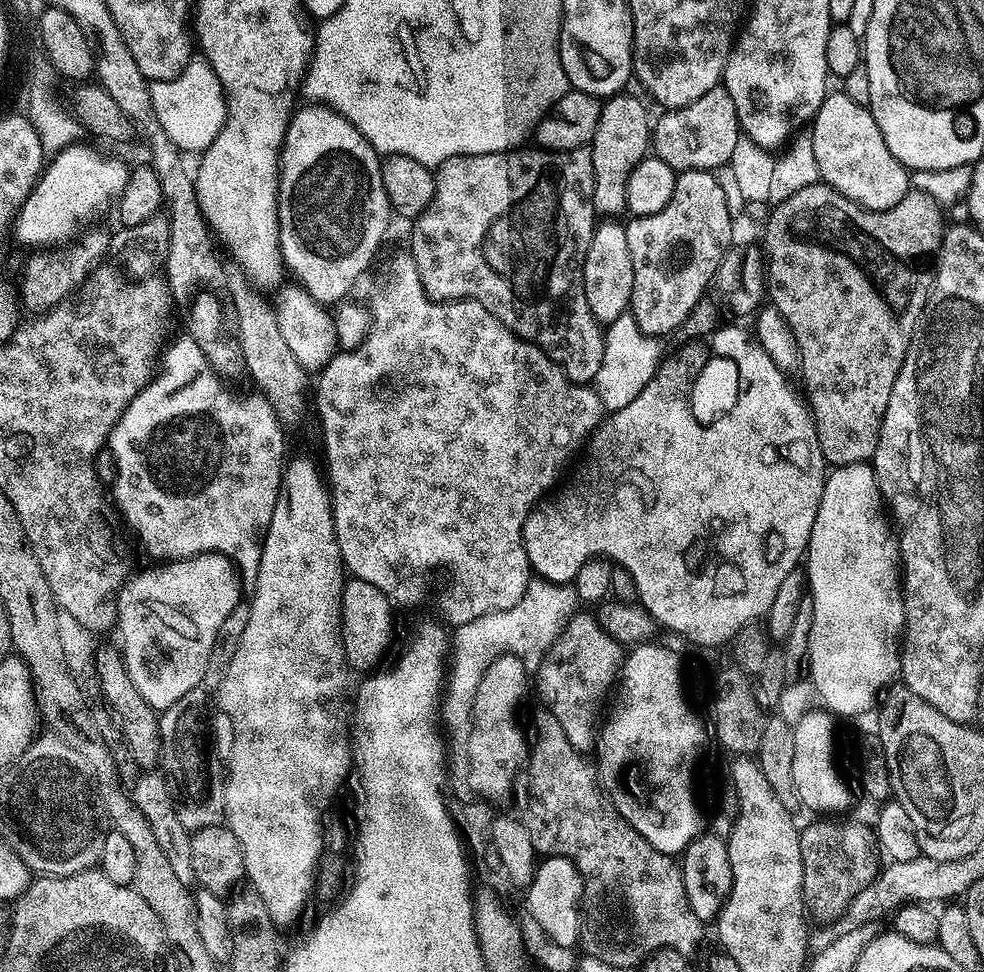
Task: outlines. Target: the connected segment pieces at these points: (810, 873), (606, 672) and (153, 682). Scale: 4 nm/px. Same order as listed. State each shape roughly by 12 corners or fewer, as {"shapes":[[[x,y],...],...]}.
{"shapes":[[[871,827],[800,828],[809,913],[836,920],[876,877]],[[577,614],[538,669],[547,711],[579,752],[625,655]],[[217,552],[116,593],[126,670],[152,708],[201,687],[242,603]]]}

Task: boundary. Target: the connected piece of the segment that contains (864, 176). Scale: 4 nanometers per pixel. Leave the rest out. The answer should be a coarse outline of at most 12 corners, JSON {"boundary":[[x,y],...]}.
{"boundary":[[832,90],[810,121],[821,181],[886,210],[910,191],[871,108]]}

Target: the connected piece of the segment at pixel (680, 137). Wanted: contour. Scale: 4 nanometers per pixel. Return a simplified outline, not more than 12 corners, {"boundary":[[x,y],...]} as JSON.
{"boundary":[[722,86],[665,111],[650,148],[678,174],[729,163],[742,141]]}

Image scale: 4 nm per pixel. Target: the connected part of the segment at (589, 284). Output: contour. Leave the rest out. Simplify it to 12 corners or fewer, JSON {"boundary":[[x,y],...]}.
{"boundary":[[619,219],[592,232],[582,266],[586,302],[601,325],[629,311],[630,242]]}

